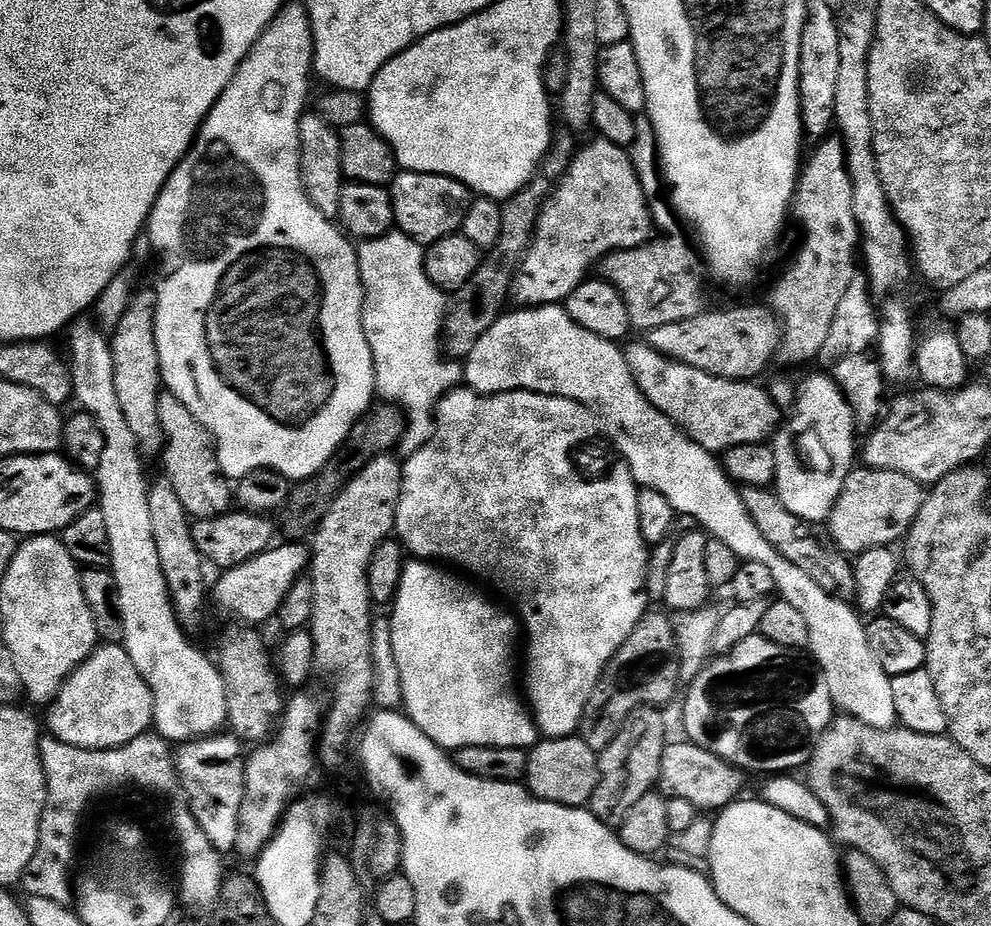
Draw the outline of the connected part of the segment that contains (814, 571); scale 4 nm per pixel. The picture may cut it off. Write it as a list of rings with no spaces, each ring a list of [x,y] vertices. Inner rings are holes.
[[[743,487],[740,493],[743,505],[754,519],[754,524],[770,542],[770,546],[774,546],[774,550],[782,554],[782,558],[787,558],[789,562],[794,562],[794,566],[798,566],[798,570],[810,574],[810,578],[814,578],[814,582],[818,582],[818,586],[822,586],[822,590],[826,590],[834,598],[855,601],[853,561],[837,548],[832,537],[821,525],[806,522],[798,518],[798,514],[790,514],[790,510],[782,506],[775,491],[771,489]]]

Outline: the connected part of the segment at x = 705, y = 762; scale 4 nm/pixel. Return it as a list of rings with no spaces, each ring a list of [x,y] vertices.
[[[680,738],[677,744],[665,743],[664,751],[659,753],[658,760],[660,760],[658,788],[667,799],[686,798],[690,806],[694,806],[704,814],[719,813],[721,808],[735,804],[741,799],[743,792],[740,791],[744,788],[745,773],[687,739]]]

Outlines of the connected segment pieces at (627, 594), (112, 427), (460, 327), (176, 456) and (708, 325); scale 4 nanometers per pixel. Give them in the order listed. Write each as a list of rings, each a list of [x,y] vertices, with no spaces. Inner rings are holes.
[[[461,386],[452,389],[440,399],[440,405],[436,407],[432,435],[402,464],[404,473],[396,511],[395,535],[415,559],[443,562],[461,573],[469,572],[464,573],[469,577],[477,576],[480,580],[489,580],[513,604],[511,607],[522,625],[523,635],[524,632],[528,635],[528,673],[522,676],[522,684],[524,680],[523,687],[526,689],[526,703],[536,721],[537,729],[548,738],[571,736],[579,729],[588,695],[594,690],[610,658],[618,654],[622,642],[626,642],[626,638],[634,634],[634,626],[638,626],[650,604],[648,593],[644,591],[650,548],[645,544],[638,526],[640,488],[628,468],[628,463],[620,459],[619,455],[611,451],[603,452],[600,448],[592,452],[592,439],[595,438],[596,432],[598,436],[598,424],[591,410],[577,400],[537,392],[503,392],[483,396],[472,388]]]
[[[88,318],[72,321],[67,336],[68,344],[72,347],[70,367],[75,403],[80,403],[77,405],[99,422],[104,435],[102,458],[94,470],[94,479],[98,485],[98,507],[106,518],[106,534],[110,538],[110,571],[118,590],[116,606],[124,627],[122,647],[128,651],[130,662],[138,666],[138,674],[142,674],[149,690],[152,691],[152,719],[155,731],[169,742],[187,742],[199,740],[202,736],[211,736],[219,733],[227,725],[228,691],[213,657],[211,660],[206,653],[199,652],[188,641],[189,633],[176,617],[176,609],[172,607],[172,596],[168,593],[168,583],[162,574],[158,546],[154,546],[154,530],[150,526],[150,484],[149,481],[144,481],[145,461],[130,425],[126,423],[126,414],[122,414],[122,402],[118,402],[118,393],[114,390],[112,345],[109,337]]]
[[[568,130],[557,131],[554,142],[550,150],[544,155],[544,161],[540,164],[532,181],[518,194],[514,194],[509,200],[502,204],[502,238],[492,249],[481,259],[480,269],[462,286],[462,290],[451,293],[447,301],[447,312],[444,316],[444,330],[442,333],[442,348],[448,352],[453,361],[463,361],[478,346],[478,338],[494,326],[494,322],[505,311],[509,303],[512,291],[512,281],[516,279],[517,272],[520,271],[520,263],[528,253],[528,248],[532,244],[532,238],[536,234],[536,223],[540,221],[540,215],[544,209],[544,204],[552,197],[553,190],[559,186],[560,179],[570,170],[570,162],[576,157],[578,144],[575,144],[573,133]]]
[[[167,390],[158,398],[158,422],[164,430],[162,461],[167,483],[172,485],[174,494],[182,501],[189,517],[214,517],[227,513],[234,504],[234,488],[216,457],[214,441],[210,433],[182,406],[180,399]]]
[[[767,305],[740,306],[730,310],[711,312],[705,310],[694,318],[686,318],[682,322],[670,322],[670,326],[658,326],[647,333],[646,342],[654,350],[658,350],[666,358],[682,362],[686,366],[694,366],[694,370],[702,370],[711,376],[723,380],[755,381],[756,376],[764,372],[771,356],[777,355],[782,343],[782,325],[775,312]]]

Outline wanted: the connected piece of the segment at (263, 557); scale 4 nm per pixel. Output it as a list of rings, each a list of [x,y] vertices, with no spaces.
[[[304,542],[277,543],[264,552],[233,568],[227,569],[216,584],[216,604],[228,616],[244,626],[260,626],[275,617],[282,606],[282,598],[290,594],[290,586],[301,579],[310,568],[310,548]]]

